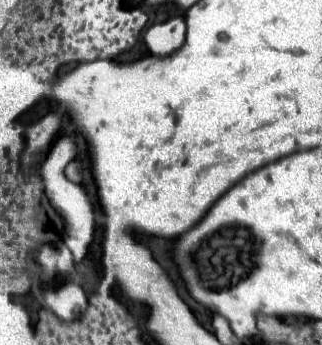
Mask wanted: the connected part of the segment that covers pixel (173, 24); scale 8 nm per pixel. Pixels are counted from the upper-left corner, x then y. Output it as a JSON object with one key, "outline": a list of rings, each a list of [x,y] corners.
{"outline":[[[173,17],[165,23],[151,25],[145,31],[143,41],[145,41],[151,55],[169,57],[171,53],[175,53],[185,43],[185,21],[183,21],[183,17]]]}

